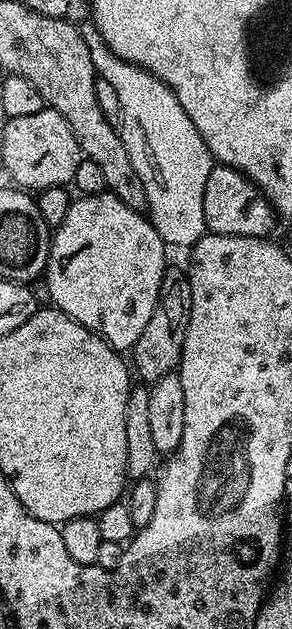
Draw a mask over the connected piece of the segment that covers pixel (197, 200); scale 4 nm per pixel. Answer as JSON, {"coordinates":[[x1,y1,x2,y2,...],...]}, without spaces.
{"coordinates":[[80,23,78,29,81,38,85,38,85,46,89,46,89,58,93,58,96,77,109,82,121,102,119,135,125,142,125,150,129,150,129,158,133,158,137,178,141,178,145,186,145,210,151,225,157,234,161,234,164,244,172,249,194,248,207,232,203,195,205,181,213,167,209,146,205,146,197,126,193,126,193,118,185,114,177,94,173,94,169,85,147,69,113,54,94,24]]}

